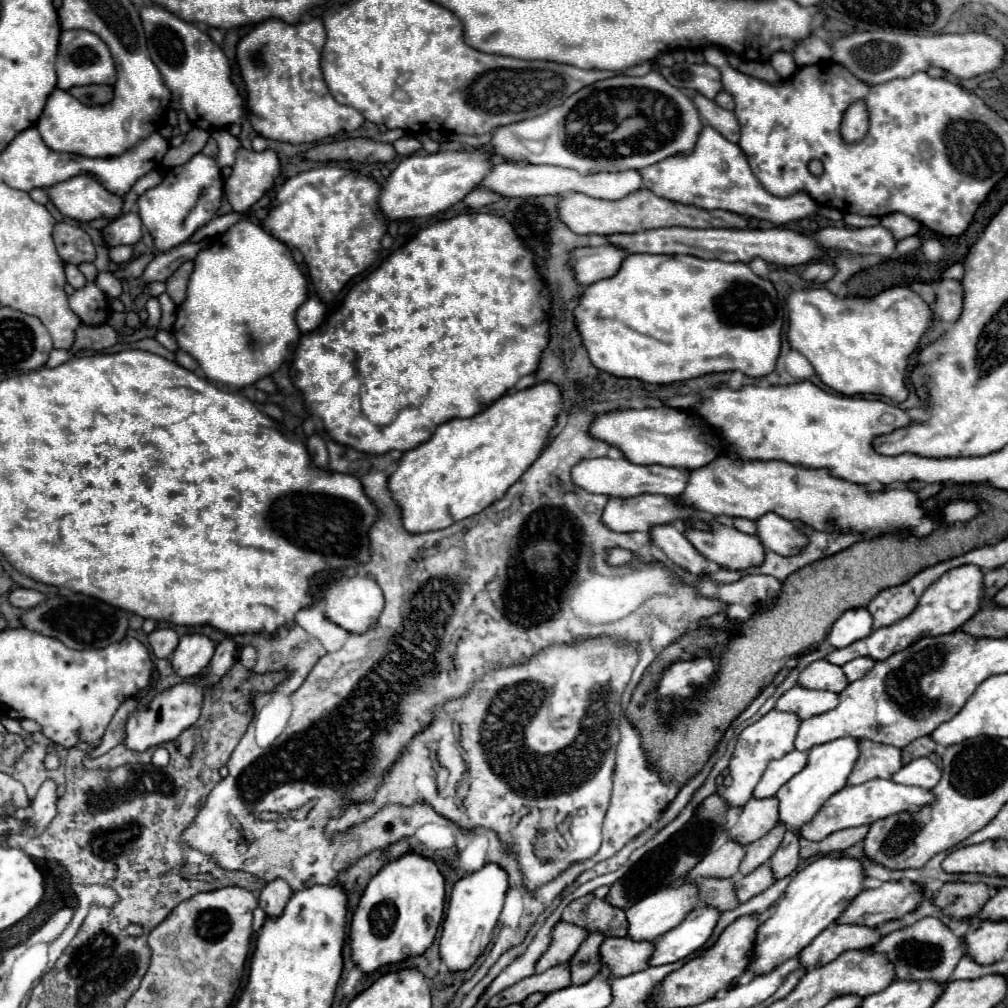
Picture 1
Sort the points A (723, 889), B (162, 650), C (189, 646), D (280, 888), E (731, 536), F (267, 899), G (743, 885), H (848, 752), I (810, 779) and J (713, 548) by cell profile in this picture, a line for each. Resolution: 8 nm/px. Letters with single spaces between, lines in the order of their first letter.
A
B
C
D F
E J
G
H I

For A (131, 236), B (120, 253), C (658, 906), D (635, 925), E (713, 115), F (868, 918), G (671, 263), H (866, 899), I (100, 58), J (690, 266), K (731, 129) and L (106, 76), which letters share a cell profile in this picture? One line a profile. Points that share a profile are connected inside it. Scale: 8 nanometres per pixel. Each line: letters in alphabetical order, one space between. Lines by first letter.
A
B
C D
E K
F H
G J
I L

